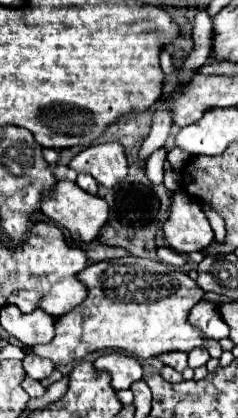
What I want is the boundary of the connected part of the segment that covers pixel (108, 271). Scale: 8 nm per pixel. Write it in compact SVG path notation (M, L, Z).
M120 257L92 263L80 271L76 279L86 287L86 299L76 309L56 319L56 335L50 343L22 347L24 355L70 365L102 349L120 349L130 357L148 359L164 351L188 353L194 347L206 347L210 357L220 358L221 346L216 341L206 341L202 333L186 321L190 309L202 299L204 291L178 267L166 267L142 257Z

